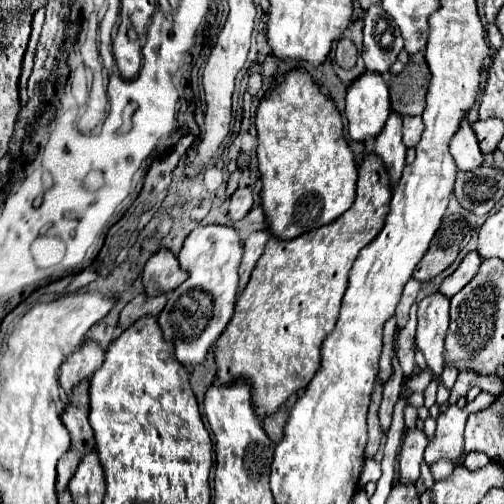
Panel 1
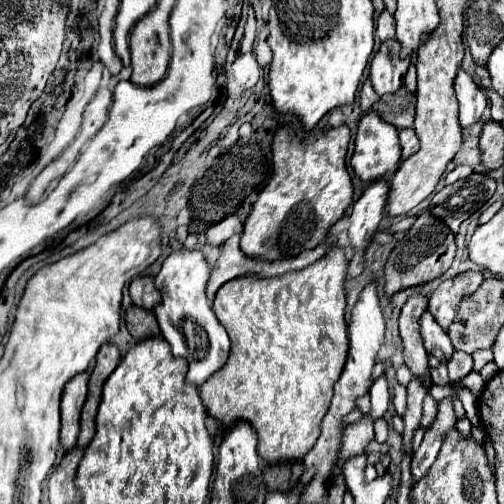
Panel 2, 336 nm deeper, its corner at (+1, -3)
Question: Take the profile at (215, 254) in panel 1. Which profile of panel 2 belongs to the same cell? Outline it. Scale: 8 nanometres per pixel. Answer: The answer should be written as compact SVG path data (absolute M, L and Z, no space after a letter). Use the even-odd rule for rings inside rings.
M174 251L166 257L156 287L162 293L160 305L154 307L162 337L170 343L174 357L184 357L190 365L186 381L202 385L214 371L218 371L230 355L230 339L224 325L218 321L206 297L206 283L210 279L210 265L202 251Z

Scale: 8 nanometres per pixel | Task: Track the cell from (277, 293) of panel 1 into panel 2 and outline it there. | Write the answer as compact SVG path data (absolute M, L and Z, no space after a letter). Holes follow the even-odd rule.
M332 245L322 259L318 259L316 263L312 263L312 265L300 269L300 271L290 271L290 273L284 273L282 277L238 277L238 281L228 281L226 285L222 285L222 289L214 297L214 313L218 315L218 321L226 327L226 331L230 335L232 351L230 351L230 357L228 357L226 365L222 369L218 369L218 373L210 375L206 379L206 383L202 383L200 397L202 397L208 413L222 427L230 427L234 421L240 421L240 419L248 421L254 427L254 431L258 433L258 455L266 463L302 459L314 447L314 441L318 439L322 417L326 415L326 409L328 409L330 399L332 399L332 385L340 377L340 373L344 369L344 363L346 363L346 355L348 355L348 333L346 333L346 321L344 321L344 309L346 309L346 291L344 291L344 285L346 285L346 261L348 259L344 255L344 249L338 247L338 245Z

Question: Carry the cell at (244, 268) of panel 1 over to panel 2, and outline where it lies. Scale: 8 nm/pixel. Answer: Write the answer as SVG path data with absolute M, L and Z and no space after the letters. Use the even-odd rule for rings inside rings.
M240 235L230 237L224 247L222 247L222 255L216 263L216 267L212 269L210 281L208 281L208 299L212 301L216 291L230 279L254 273L254 275L262 275L262 277L272 277L272 275L284 275L286 271L294 271L294 269L302 269L314 261L318 261L318 257L322 257L318 253L318 247L306 253L300 253L298 257L292 257L288 261L266 261L266 259L254 259L248 257L246 253L242 253L240 249Z

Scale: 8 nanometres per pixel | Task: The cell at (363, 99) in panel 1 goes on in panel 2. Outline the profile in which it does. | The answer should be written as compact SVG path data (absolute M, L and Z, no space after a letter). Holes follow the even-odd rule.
M370 109L358 123L358 135L354 141L354 155L350 165L362 181L374 181L394 173L400 161L400 143L396 127L382 121L374 109Z

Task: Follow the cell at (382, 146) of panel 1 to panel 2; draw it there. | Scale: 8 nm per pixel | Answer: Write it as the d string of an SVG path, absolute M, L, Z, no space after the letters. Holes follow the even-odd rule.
M374 181L374 185L368 185L368 189L362 193L362 197L352 207L348 235L356 249L356 255L350 261L348 279L362 273L364 249L382 221L384 207L388 203L388 191L390 191L390 181Z

